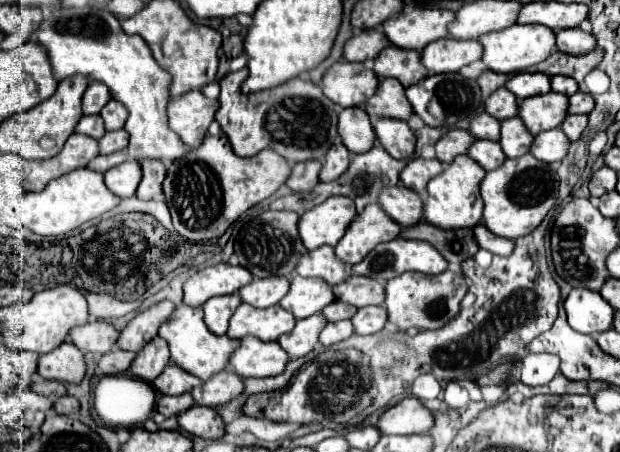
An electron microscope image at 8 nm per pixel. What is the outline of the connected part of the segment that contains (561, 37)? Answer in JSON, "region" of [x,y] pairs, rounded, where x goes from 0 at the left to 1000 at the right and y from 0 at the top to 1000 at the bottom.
{"region":[[[913,62],[897,75],[897,106],[910,119],[935,124],[958,111],[958,102],[961,102],[961,88],[955,84],[955,75],[939,71],[935,62]]]}

